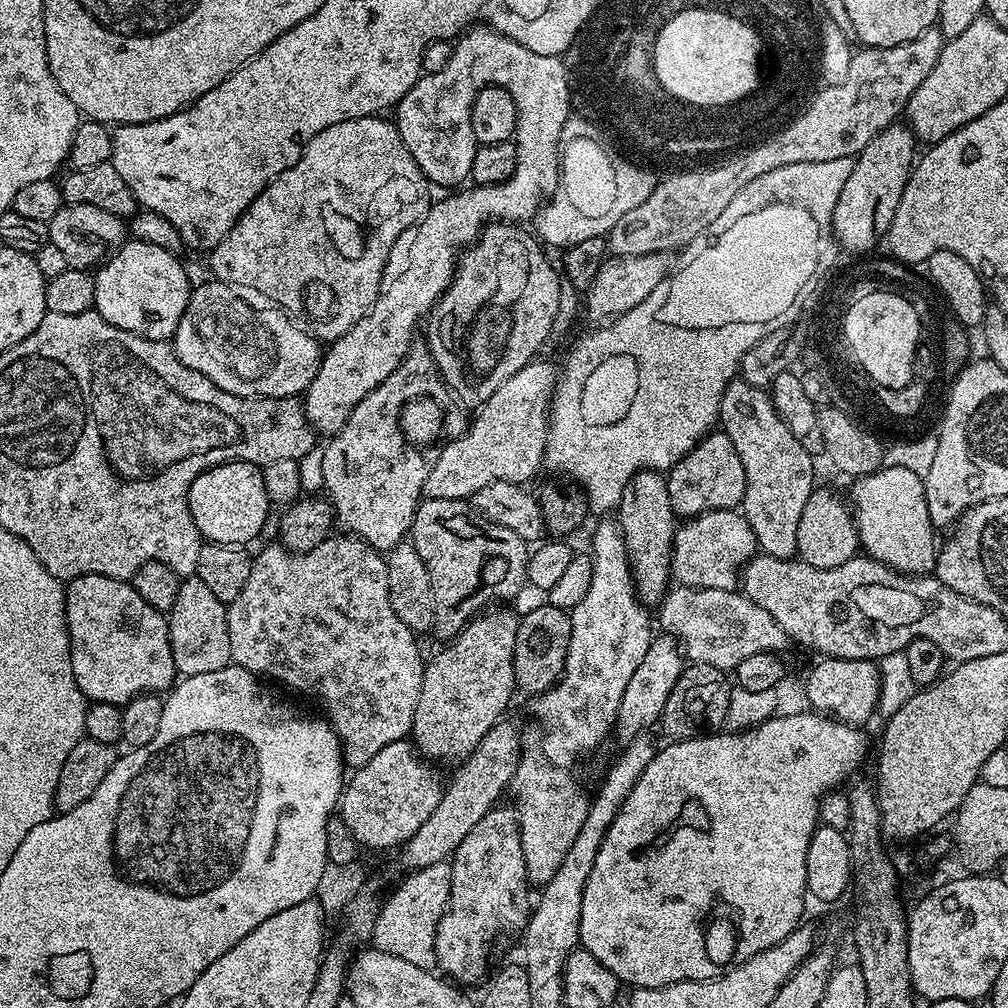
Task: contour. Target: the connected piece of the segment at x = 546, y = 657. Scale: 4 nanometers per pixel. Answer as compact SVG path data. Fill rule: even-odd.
M541 602L537 608L520 616L518 634L514 638L514 678L521 693L539 694L550 690L559 680L570 646L572 617L553 604Z

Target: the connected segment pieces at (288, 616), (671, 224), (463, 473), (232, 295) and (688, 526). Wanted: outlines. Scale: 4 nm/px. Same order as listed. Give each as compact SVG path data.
M333 534L309 552L289 552L283 544L273 542L266 545L260 553L255 553L250 578L246 586L242 586L242 594L238 594L238 598L234 598L234 602L228 605L228 625L230 626L232 664L237 668L250 670L258 677L267 678L269 681L277 680L278 683L285 684L296 692L305 692L306 695L313 696L324 707L323 715L336 731L336 737L340 739L345 765L355 770L366 766L366 762L370 762L370 758L374 758L378 750L390 746L390 742L403 740L411 733L414 706L418 706L418 694L422 690L426 660L425 657L420 657L420 648L416 645L417 637L408 629L406 622L402 622L402 618L394 614L394 606L390 606L385 557L368 545L365 540L351 534L343 535Z
M933 26L922 30L918 38L910 38L910 42L898 46L864 46L853 51L846 78L819 99L805 103L796 119L789 121L790 129L782 130L782 135L769 144L753 143L730 155L724 168L678 178L675 187L686 204L671 204L671 195L654 190L646 202L627 211L607 234L607 251L613 256L637 256L683 250L695 236L701 236L708 229L710 222L730 206L734 194L738 194L742 186L754 182L754 178L762 178L762 174L770 174L770 170L787 164L834 162L838 158L859 156L878 133L897 123L899 116L896 115L899 112L901 115L910 94L914 94L930 70L934 70L945 43L943 33Z
M533 358L518 374L506 378L486 403L479 405L480 412L471 417L464 433L457 440L450 440L441 448L436 464L430 470L424 483L424 496L429 500L434 498L450 498L451 500L468 500L482 486L490 486L490 482L510 482L524 484L535 474L541 471L544 459L544 447L548 441L548 414L552 402L552 394L556 391L558 379L557 365L548 360Z
M215 278L209 284L196 284L192 297L188 300L186 310L178 322L178 330L174 337L176 356L190 370L198 370L214 386L239 396L269 396L270 398L299 397L314 382L314 374L318 374L318 366L322 359L322 344L311 331L299 328L289 313L276 306L255 308L247 304L235 287L229 286Z
M727 508L704 512L701 516L688 518L677 527L672 543L672 575L677 585L685 588L709 588L710 590L733 590L738 584L738 573L757 555L756 535L750 522L739 511Z

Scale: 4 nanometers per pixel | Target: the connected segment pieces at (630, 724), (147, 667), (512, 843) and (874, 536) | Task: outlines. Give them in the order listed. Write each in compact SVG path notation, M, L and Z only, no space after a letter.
M660 634L653 638L642 662L638 662L638 670L634 670L630 683L622 693L622 702L618 702L614 736L620 739L621 745L629 744L633 738L648 730L651 724L655 725L659 721L666 706L666 698L670 698L670 690L674 690L674 682L678 682L685 667L685 657L671 636Z
M86 574L67 581L64 617L68 620L70 662L74 678L89 701L123 706L136 696L160 694L173 687L178 673L174 666L174 654L170 650L165 613L154 610L154 606L143 600L142 594L138 594L129 581L106 578L102 574Z
M492 807L482 818L482 822L477 822L474 825L474 830L470 830L470 834L466 834L466 838L462 838L462 842L450 857L452 873L450 874L448 907L438 922L437 936L434 938L434 950L436 951L436 963L439 971L460 986L476 984L480 979L483 981L490 972L488 959L492 956L492 943L503 932L519 933L528 925L530 915L528 891L530 891L530 885L526 874L526 858L522 854L520 823L516 817L515 807L500 807Z
M900 465L881 467L880 471L869 476L859 477L852 488L851 507L856 517L856 532L860 536L860 548L872 559L887 564L895 572L909 576L922 576L931 573L936 567L937 529L930 518L930 510L924 493L924 482L921 476Z

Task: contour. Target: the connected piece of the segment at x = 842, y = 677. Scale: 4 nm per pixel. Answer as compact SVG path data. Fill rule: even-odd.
M846 658L817 659L817 664L808 672L808 681L804 692L815 711L840 720L843 724L864 726L864 723L876 716L880 698L880 670L870 660L847 660Z

